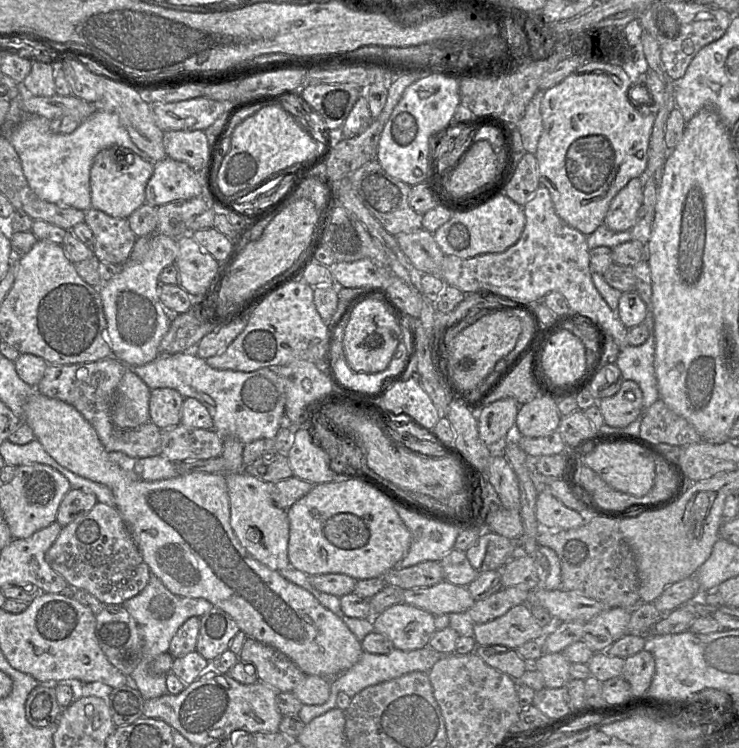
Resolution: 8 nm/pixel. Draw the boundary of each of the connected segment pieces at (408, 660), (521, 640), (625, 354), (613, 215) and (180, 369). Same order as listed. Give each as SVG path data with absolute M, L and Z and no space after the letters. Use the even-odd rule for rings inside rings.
M429 646L413 651L403 651L394 649L387 655L371 654L364 651L360 660L349 670L339 674L337 677L329 677L330 681L330 696L327 702L322 705L303 705L298 713L300 719L308 724L314 718L325 714L329 710L336 708L337 696L340 692L346 693L350 698L361 692L367 687L377 685L382 682L390 681L399 678L411 672L425 672L429 673L432 667L441 660L445 655Z
M527 604L511 608L506 614L484 624L475 624L477 645L517 649L528 641L542 640L545 630Z
M648 309L644 319L649 336L639 346L627 345L620 348L616 365L624 380L635 381L643 393L643 411L647 410L659 399L658 382L656 378L655 359L655 322L653 309Z
M642 177L631 179L610 203L604 223L616 232L631 230L643 204Z
M194 351L160 354L144 365L125 365L151 390L172 388L184 398L195 398L209 411L214 430L222 437L233 436L244 445L258 439L275 439L284 423L286 392L284 380L271 368L253 372L219 370L210 367Z

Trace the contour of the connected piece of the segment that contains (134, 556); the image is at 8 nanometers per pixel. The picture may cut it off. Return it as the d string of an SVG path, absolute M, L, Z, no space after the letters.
M97 502L87 514L62 527L58 538L46 552L45 560L66 580L71 589L84 590L104 605L123 604L138 595L151 578L151 571L117 508L100 502Z

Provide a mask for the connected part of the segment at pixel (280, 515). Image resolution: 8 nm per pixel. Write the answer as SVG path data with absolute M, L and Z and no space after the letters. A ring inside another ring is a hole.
M244 471L225 473L225 479L230 503L230 524L240 544L254 559L271 570L280 572L289 567L289 520L286 510L273 503L273 483L264 482Z

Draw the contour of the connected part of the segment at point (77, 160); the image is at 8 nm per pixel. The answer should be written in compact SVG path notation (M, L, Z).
M98 108L71 134L55 134L50 130L49 120L39 116L23 115L14 109L5 135L20 158L24 176L33 192L47 202L81 211L91 208L90 171L95 156L101 150L112 145L120 145L132 150L142 158L147 158L147 154L132 141L128 131L121 125L117 114L109 109Z

